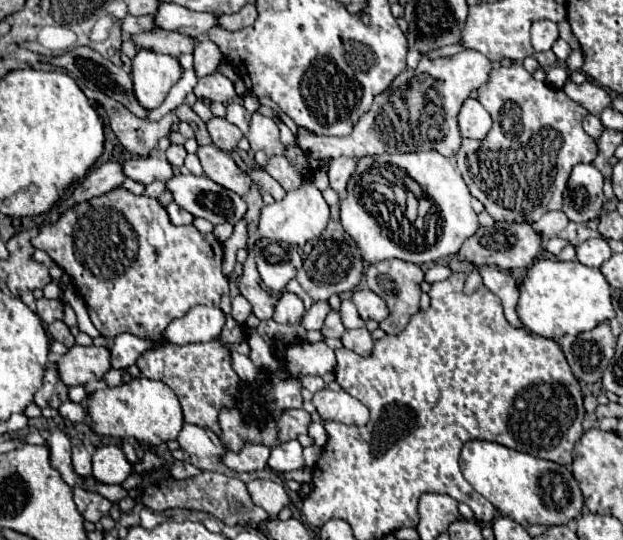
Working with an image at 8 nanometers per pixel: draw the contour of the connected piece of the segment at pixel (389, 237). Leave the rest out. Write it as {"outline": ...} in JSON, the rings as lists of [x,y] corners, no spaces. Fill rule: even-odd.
{"outline":[[[435,150],[391,156],[387,154],[365,156],[359,160],[357,170],[353,172],[347,184],[347,198],[341,200],[341,222],[345,232],[361,250],[361,256],[367,264],[375,264],[385,258],[401,258],[421,266],[457,254],[459,246],[463,246],[463,242],[471,238],[471,234],[475,234],[479,222],[477,212],[471,208],[471,200],[473,196],[467,184],[463,182],[459,170],[451,164],[449,172],[449,160]],[[399,170],[411,176],[421,186],[425,196],[433,202],[433,208],[429,208],[429,214],[423,218],[419,228],[401,228],[393,212],[395,210],[393,202],[383,208],[383,202],[389,202],[389,198],[385,198],[379,192],[379,184],[385,180],[387,186],[393,184],[387,176],[397,174]]]}

